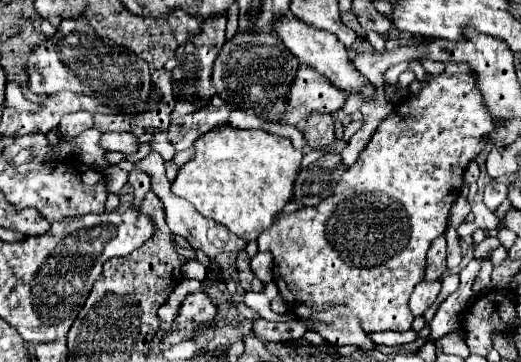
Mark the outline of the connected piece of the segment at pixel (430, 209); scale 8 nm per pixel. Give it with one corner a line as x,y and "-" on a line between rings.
446,62
446,70
442,74
430,76
428,80
422,80
418,94
400,100
394,106
394,112
390,112
390,116
380,122
372,140
360,152
356,164
342,174
334,192
324,202
320,202
318,206
300,208
300,210
292,212
290,216
284,216
284,218
276,220
266,232
260,234
258,250
260,252
272,252
272,256
274,256
274,268
272,268
274,282
280,290
280,296
288,302
290,312
294,312
296,318
314,318
314,320
322,320
322,322
332,322
338,316
354,314
354,316
360,318
364,332
384,332
384,330
404,332
404,330
410,330
414,316
408,308
408,300
410,300
410,294
412,294
414,286
424,280
422,274
424,274
424,266
426,266
426,252
428,252
430,244
446,232
448,212
450,212
454,200
460,196
460,190
464,186
464,170
482,152
482,148
490,142
490,132
492,130
494,130
494,124
490,120
490,112
486,110
482,92
476,86
476,74
470,70
468,64
464,64
464,62

